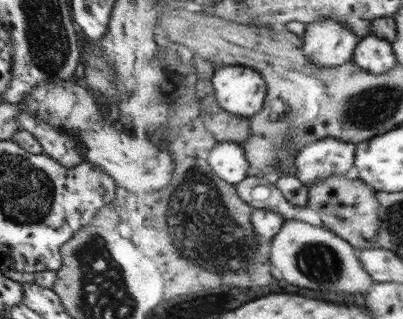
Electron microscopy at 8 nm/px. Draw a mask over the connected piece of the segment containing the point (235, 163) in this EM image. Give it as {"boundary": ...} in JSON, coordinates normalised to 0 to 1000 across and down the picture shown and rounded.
{"boundary":[[[538,445],[519,483],[519,517],[573,580],[596,580],[625,539],[600,451]]]}

